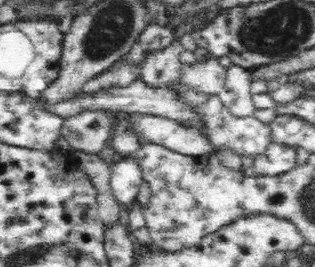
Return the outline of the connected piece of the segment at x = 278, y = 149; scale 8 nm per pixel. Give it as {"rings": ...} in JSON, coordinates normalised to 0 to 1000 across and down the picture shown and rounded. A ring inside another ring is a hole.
{"rings":[[[860,532],[848,566],[803,592],[803,640],[816,655],[876,659],[949,625],[943,614],[943,558],[937,543]]]}

